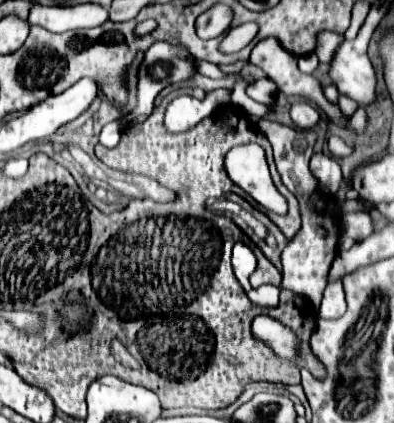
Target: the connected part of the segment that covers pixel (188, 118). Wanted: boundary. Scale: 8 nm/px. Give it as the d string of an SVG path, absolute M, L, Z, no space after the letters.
M215 89L206 94L204 100L191 95L175 97L165 111L165 129L171 133L181 133L195 127L199 121L211 116L219 105L231 99L231 89Z

